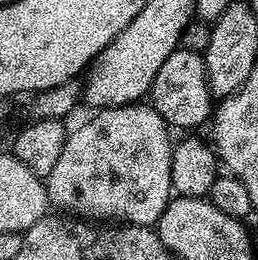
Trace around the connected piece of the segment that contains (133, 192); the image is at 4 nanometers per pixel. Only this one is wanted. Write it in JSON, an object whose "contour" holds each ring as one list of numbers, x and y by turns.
{"contour":[[148,103,102,109,93,112,91,116,85,125,69,132,58,164,46,178,49,202,55,208,56,205,60,208,57,210,89,223,155,226,174,196,170,179,174,141,173,138,168,138,170,127,164,122,162,115,158,115,158,111]]}

